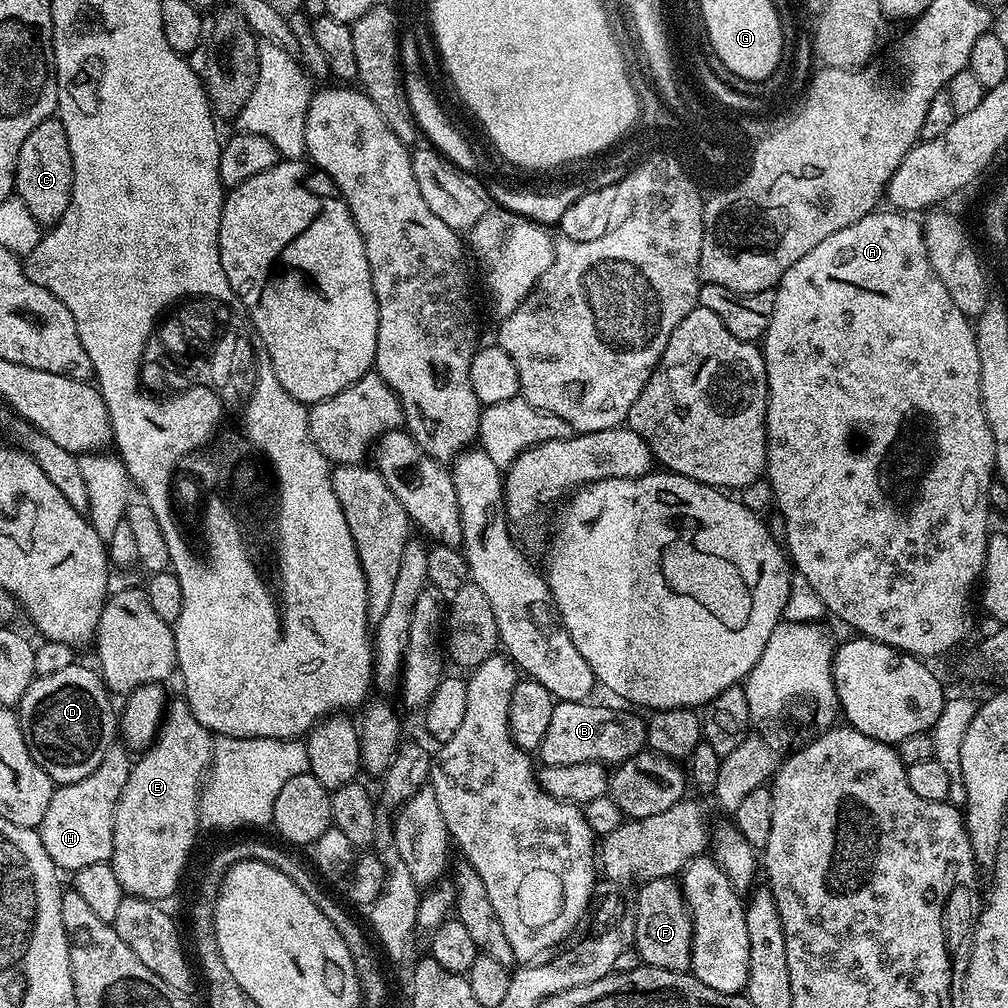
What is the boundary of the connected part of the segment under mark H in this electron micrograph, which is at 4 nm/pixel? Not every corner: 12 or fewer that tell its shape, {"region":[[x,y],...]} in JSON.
{"region":[[109,748],[53,791],[38,831],[57,869],[111,861],[134,763]]}

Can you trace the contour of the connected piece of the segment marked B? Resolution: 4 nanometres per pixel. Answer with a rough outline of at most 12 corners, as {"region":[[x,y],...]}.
{"region":[[588,700],[553,703],[544,766],[622,764],[645,721]]}

